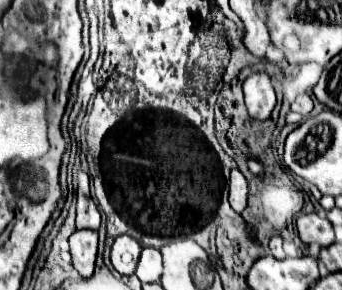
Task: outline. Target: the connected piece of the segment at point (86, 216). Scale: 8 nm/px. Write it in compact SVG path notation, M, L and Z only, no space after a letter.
M87 173L77 175L77 229L93 229L97 231L101 223L99 209L89 193L89 177Z

